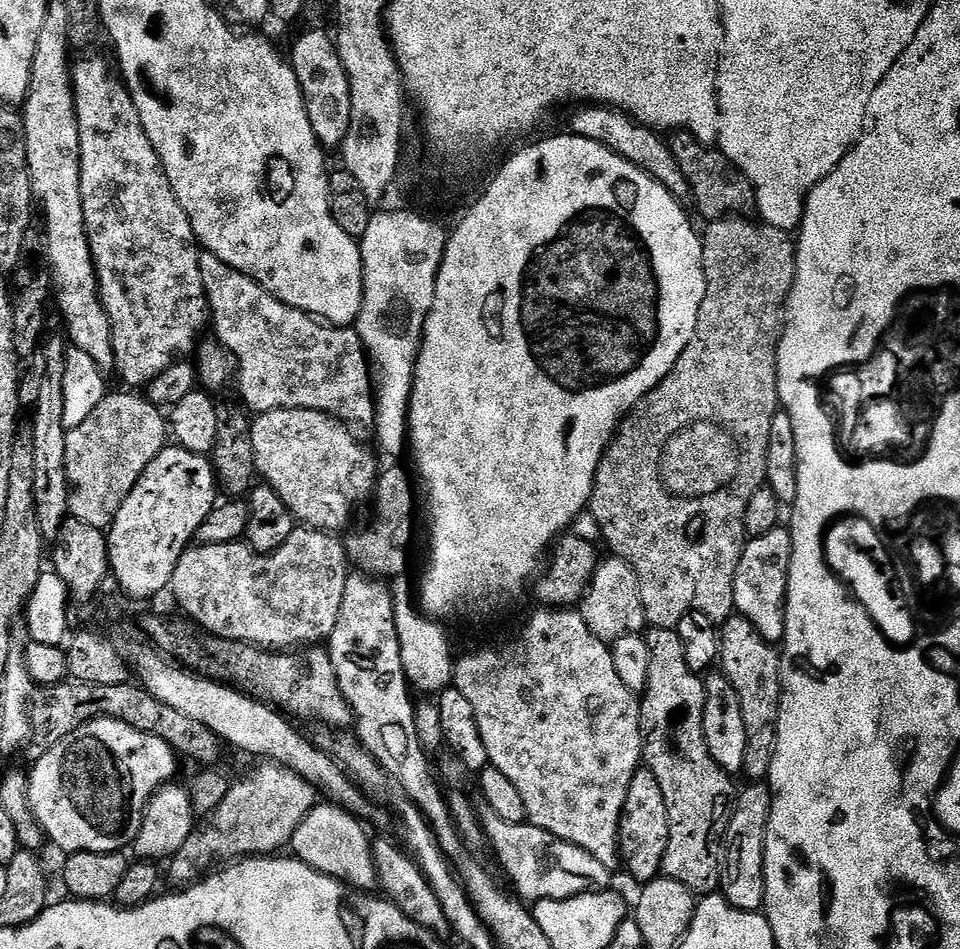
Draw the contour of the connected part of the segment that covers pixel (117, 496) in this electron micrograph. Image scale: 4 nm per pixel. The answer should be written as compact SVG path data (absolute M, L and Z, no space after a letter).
M107 393L97 409L80 426L67 431L65 468L71 488L69 513L79 523L95 528L109 529L122 504L142 476L146 467L165 448L168 440L168 422L150 402L134 394Z

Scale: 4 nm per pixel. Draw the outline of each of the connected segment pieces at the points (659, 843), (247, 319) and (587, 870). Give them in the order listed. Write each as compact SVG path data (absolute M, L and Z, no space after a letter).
M642 766L634 774L630 782L630 790L626 794L624 812L620 816L620 842L618 852L624 855L624 864L628 872L639 882L655 880L661 875L664 866L664 855L668 845L670 826L668 825L668 811L666 810L666 798L662 798L662 786L658 786L658 778L646 766Z
M207 250L201 251L200 269L202 270L204 289L208 295L210 320L214 328L216 324L216 333L214 333L214 336L230 353L231 359L238 369L238 380L240 376L240 395L238 396L246 409L259 414L261 412L269 412L275 408L305 408L306 410L325 412L327 416L334 416L337 420L343 420L344 423L349 426L357 426L356 424L368 424L368 426L375 425L376 397L373 391L372 369L369 367L368 354L365 352L364 344L360 340L360 336L356 332L355 327L329 326L327 323L321 322L315 316L309 316L308 313L302 310L286 306L278 298L274 298L269 294L257 280L252 280L246 274L234 270L226 262L222 262L218 259L213 252Z
M485 807L482 823L487 839L512 880L517 897L533 904L544 900L565 900L594 887L606 888L611 884L610 872L599 855L574 846L542 830L531 822L508 823L495 810Z

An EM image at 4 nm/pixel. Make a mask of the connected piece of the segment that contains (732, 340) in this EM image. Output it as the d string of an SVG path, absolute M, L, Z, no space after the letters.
M740 214L711 221L707 225L708 233L703 233L704 273L708 279L706 298L702 298L702 306L698 310L698 326L694 330L694 338L682 350L678 362L670 370L670 374L650 394L646 394L632 407L632 411L620 421L611 445L604 452L602 462L596 471L596 482L592 491L590 512L598 520L603 543L613 548L631 564L640 579L640 597L644 603L644 619L656 628L675 629L680 619L688 612L701 611L712 619L717 626L723 625L734 614L734 582L739 560L743 556L746 543L744 528L749 537L769 534L781 527L780 511L782 505L778 494L765 486L766 450L770 446L770 426L778 415L780 395L778 394L778 378L776 377L776 346L778 333L782 328L782 313L788 303L788 295L792 292L796 277L796 245L791 235L774 226L765 224L759 219L745 218Z

